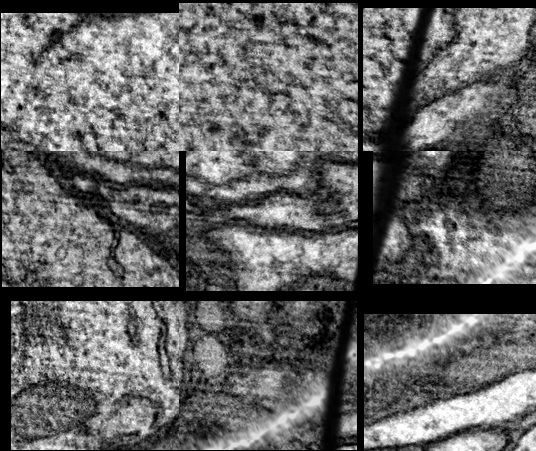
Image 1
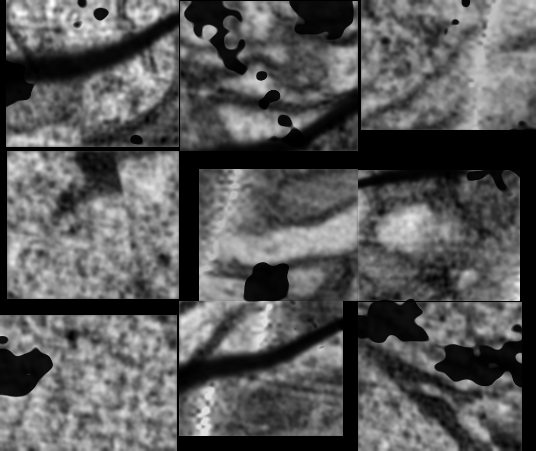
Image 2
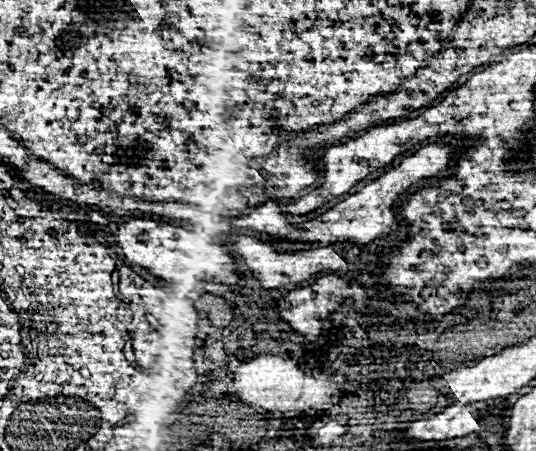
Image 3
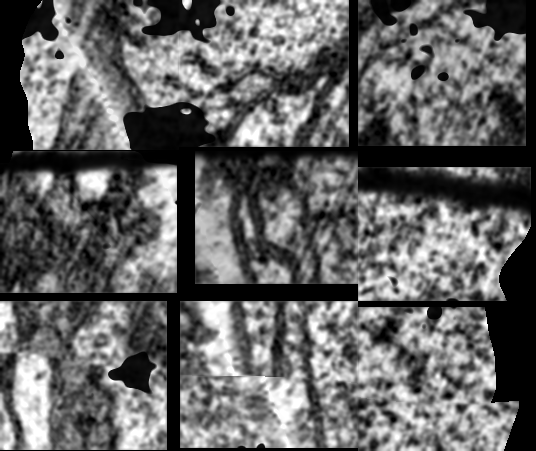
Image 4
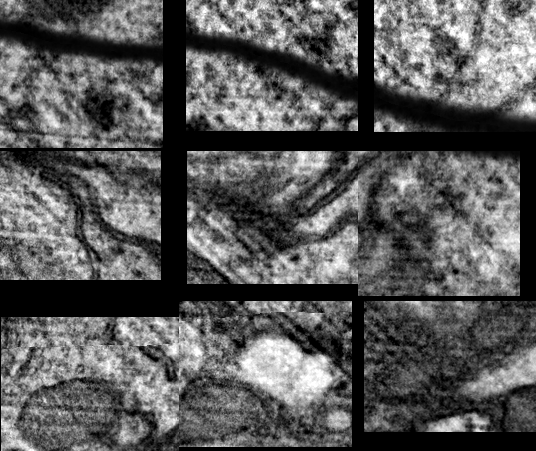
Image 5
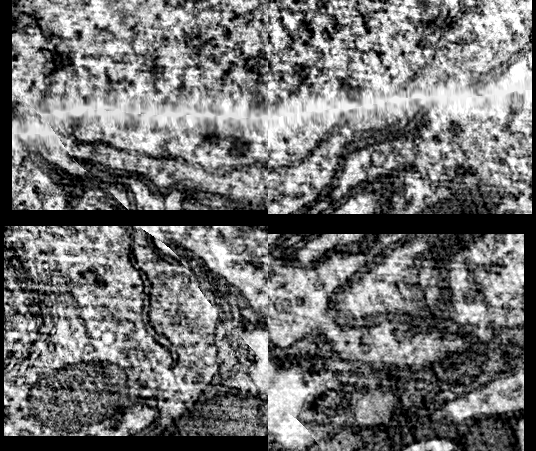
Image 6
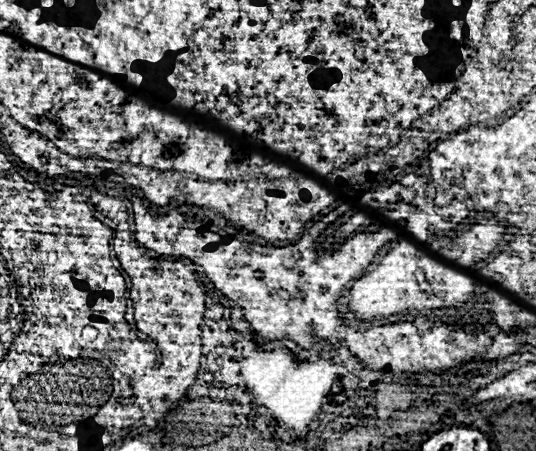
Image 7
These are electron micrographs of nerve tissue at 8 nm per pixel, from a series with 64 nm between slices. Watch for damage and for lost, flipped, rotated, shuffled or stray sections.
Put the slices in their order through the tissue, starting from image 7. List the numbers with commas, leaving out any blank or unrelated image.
7, 6, 5, 4, 3, 2, 1

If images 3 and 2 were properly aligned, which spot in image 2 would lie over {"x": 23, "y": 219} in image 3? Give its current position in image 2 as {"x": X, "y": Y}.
{"x": 363, "y": 387}

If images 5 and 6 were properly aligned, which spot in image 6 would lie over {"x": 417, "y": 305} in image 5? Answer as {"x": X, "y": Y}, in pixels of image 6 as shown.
{"x": 378, "y": 339}

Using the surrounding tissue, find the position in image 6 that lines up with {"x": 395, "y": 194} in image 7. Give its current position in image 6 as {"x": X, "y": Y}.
{"x": 398, "y": 155}

